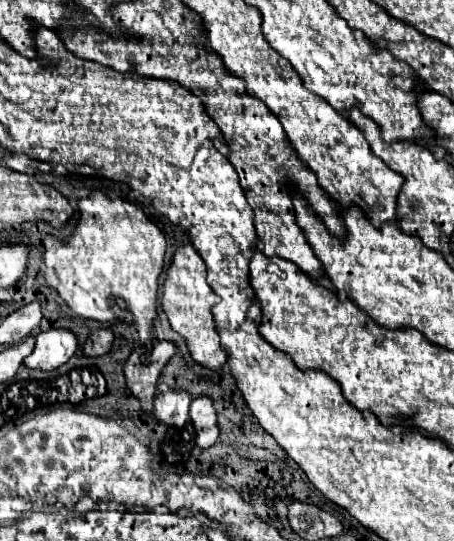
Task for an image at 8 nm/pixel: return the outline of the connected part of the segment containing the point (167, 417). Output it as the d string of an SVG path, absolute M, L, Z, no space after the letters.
M169 389L155 397L155 417L167 425L183 427L189 419L191 393L185 389Z

